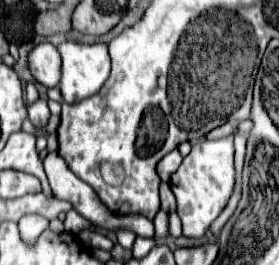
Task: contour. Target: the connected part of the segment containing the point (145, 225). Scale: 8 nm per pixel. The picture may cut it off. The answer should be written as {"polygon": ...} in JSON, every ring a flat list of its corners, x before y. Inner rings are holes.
{"polygon":[[50,156,46,162,44,162,44,170,46,170,46,176,48,176,48,182,50,182,50,188,54,192,56,198,60,200,70,200,74,210,80,212,84,218,88,218,94,226,102,226,102,228,108,228,108,230,118,230,118,228,130,228,134,230,140,237,153,238,155,236,155,229,153,222,144,218,144,216,136,216,136,214,130,214,130,216,116,216,112,214,110,210,104,208,104,204,98,200,96,192,84,184,78,176,74,176,74,172,70,172,70,168,66,166,66,162,60,158,60,156]]}

